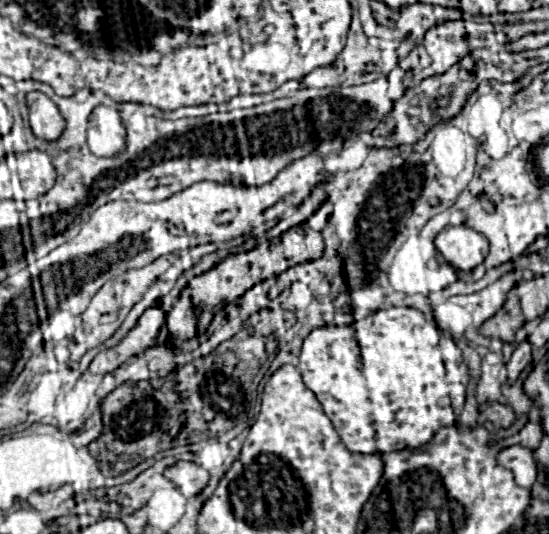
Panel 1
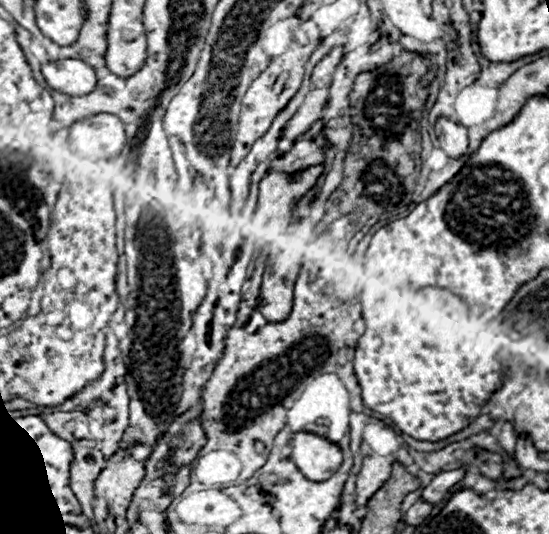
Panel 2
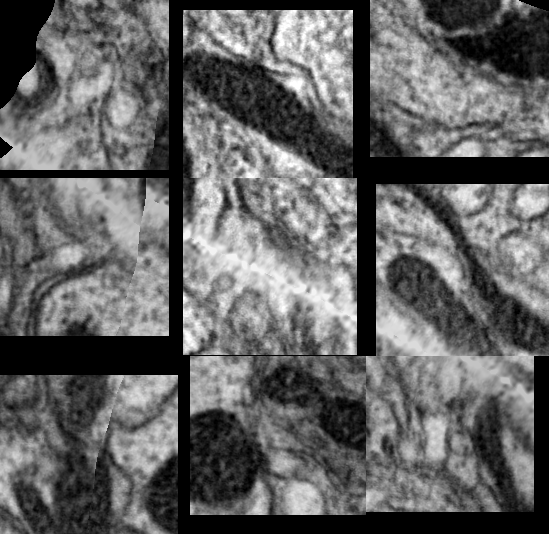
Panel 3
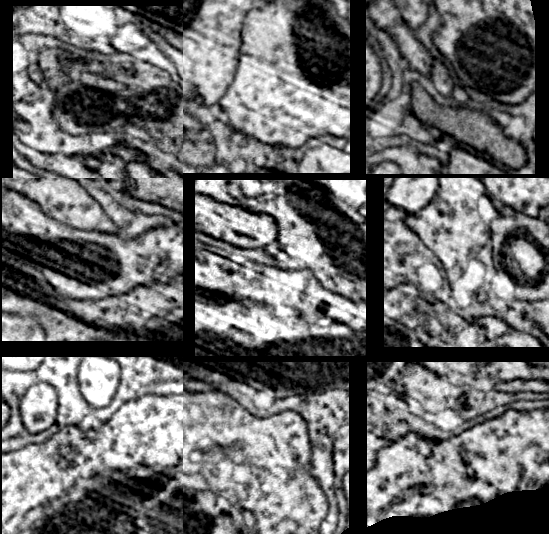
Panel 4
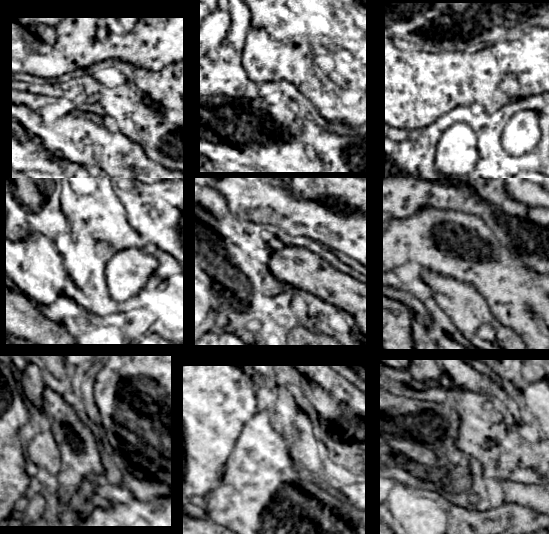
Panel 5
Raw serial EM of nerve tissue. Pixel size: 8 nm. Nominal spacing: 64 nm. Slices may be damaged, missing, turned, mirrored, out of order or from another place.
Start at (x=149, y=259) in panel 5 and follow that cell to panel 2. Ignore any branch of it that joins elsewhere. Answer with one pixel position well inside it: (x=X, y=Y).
(x=316, y=457)

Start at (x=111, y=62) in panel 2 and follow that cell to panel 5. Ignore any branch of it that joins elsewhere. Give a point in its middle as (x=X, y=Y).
(x=529, y=182)

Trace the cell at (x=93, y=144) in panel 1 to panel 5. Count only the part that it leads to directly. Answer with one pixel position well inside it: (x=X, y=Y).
(x=457, y=153)

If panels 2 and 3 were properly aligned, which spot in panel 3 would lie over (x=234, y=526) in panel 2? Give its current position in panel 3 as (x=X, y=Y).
(x=66, y=84)

